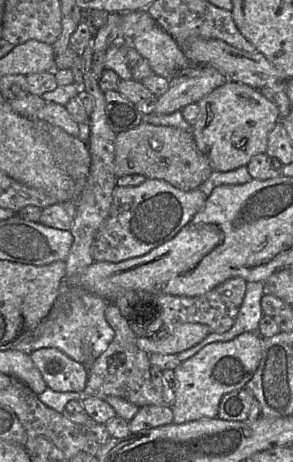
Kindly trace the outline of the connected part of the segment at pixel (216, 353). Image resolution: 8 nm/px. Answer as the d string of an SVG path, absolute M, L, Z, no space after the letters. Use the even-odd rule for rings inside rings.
M245 332L226 342L206 345L174 369L176 385L172 393L173 423L183 424L201 418L215 418L221 398L243 388L255 373L262 358L262 336Z

